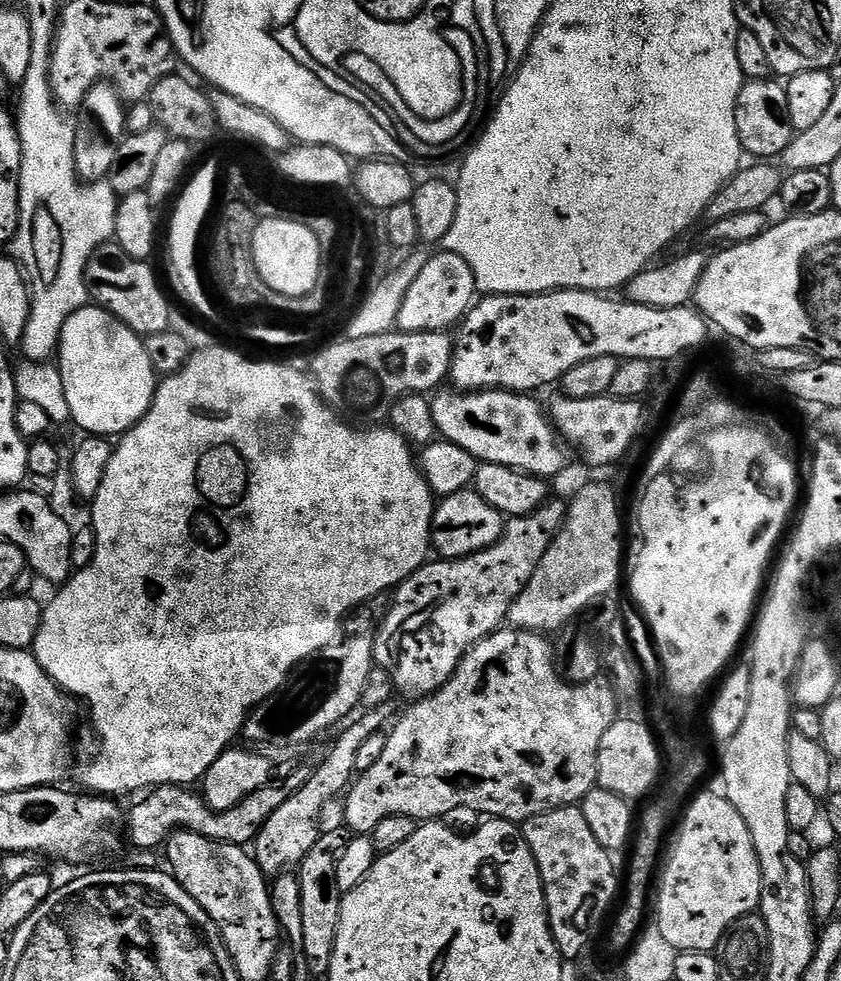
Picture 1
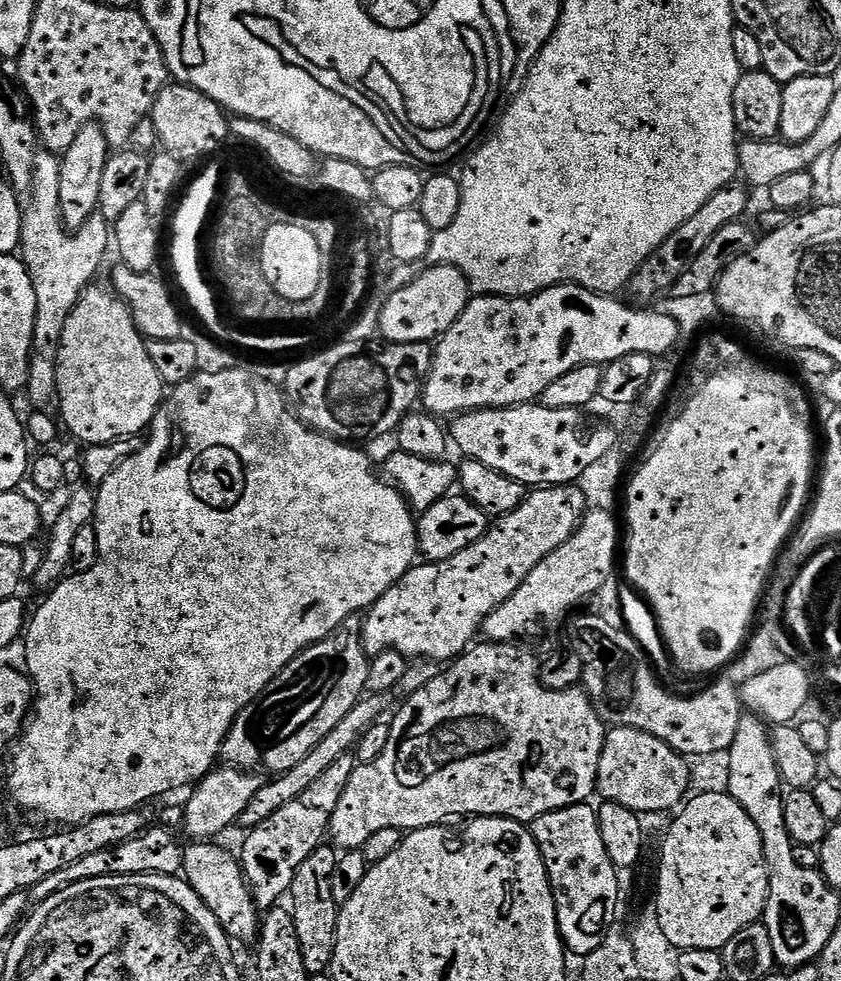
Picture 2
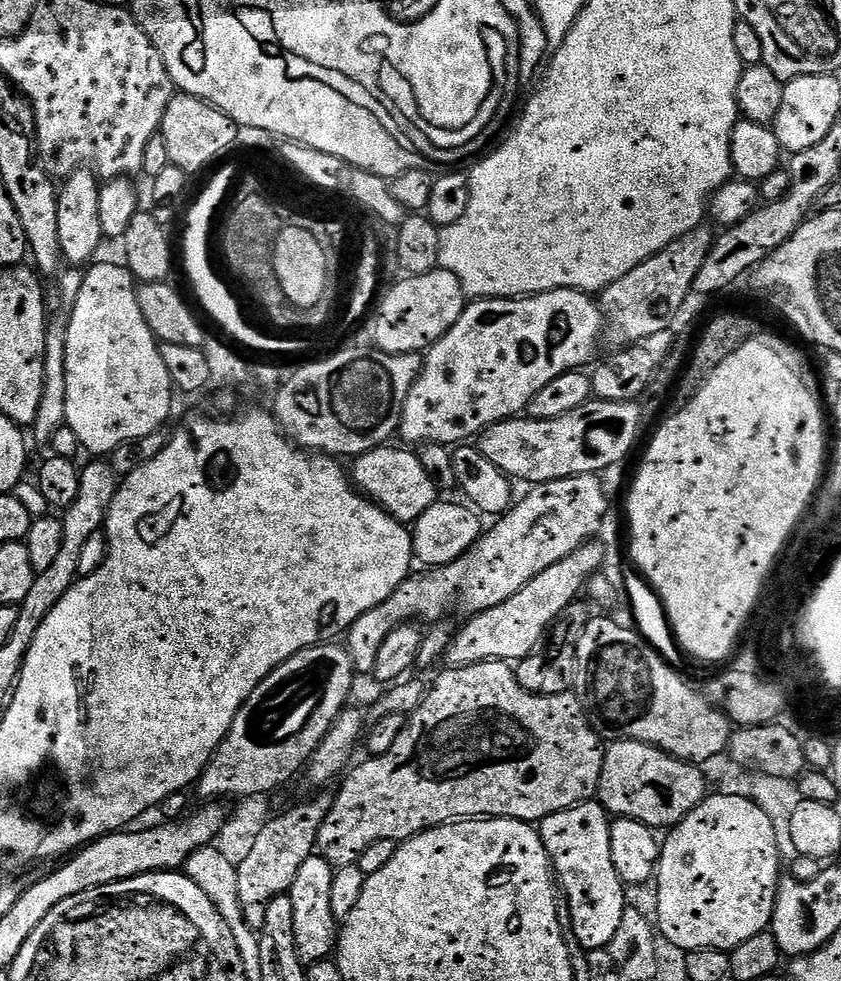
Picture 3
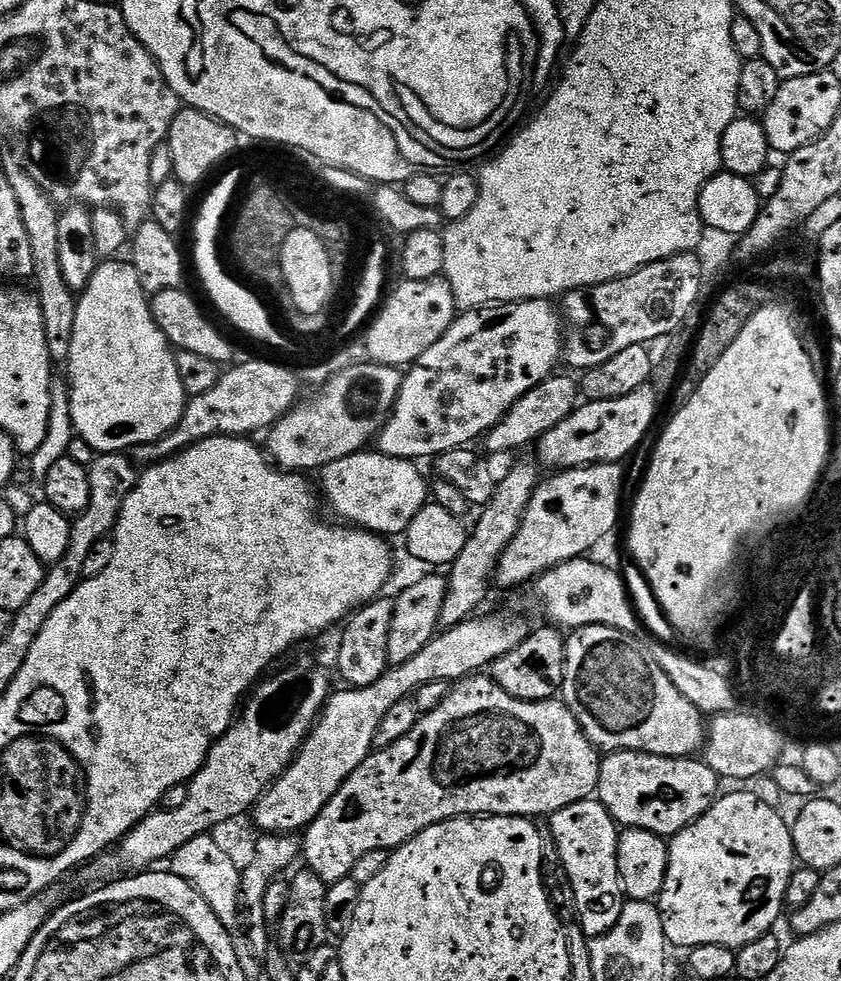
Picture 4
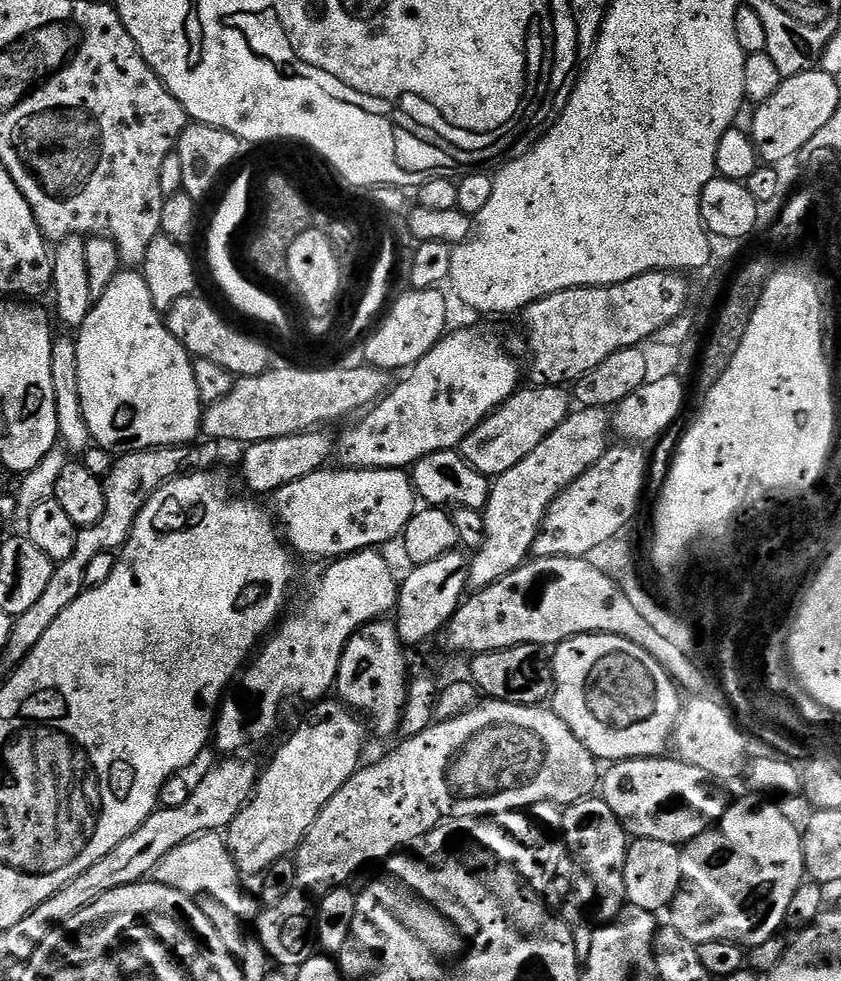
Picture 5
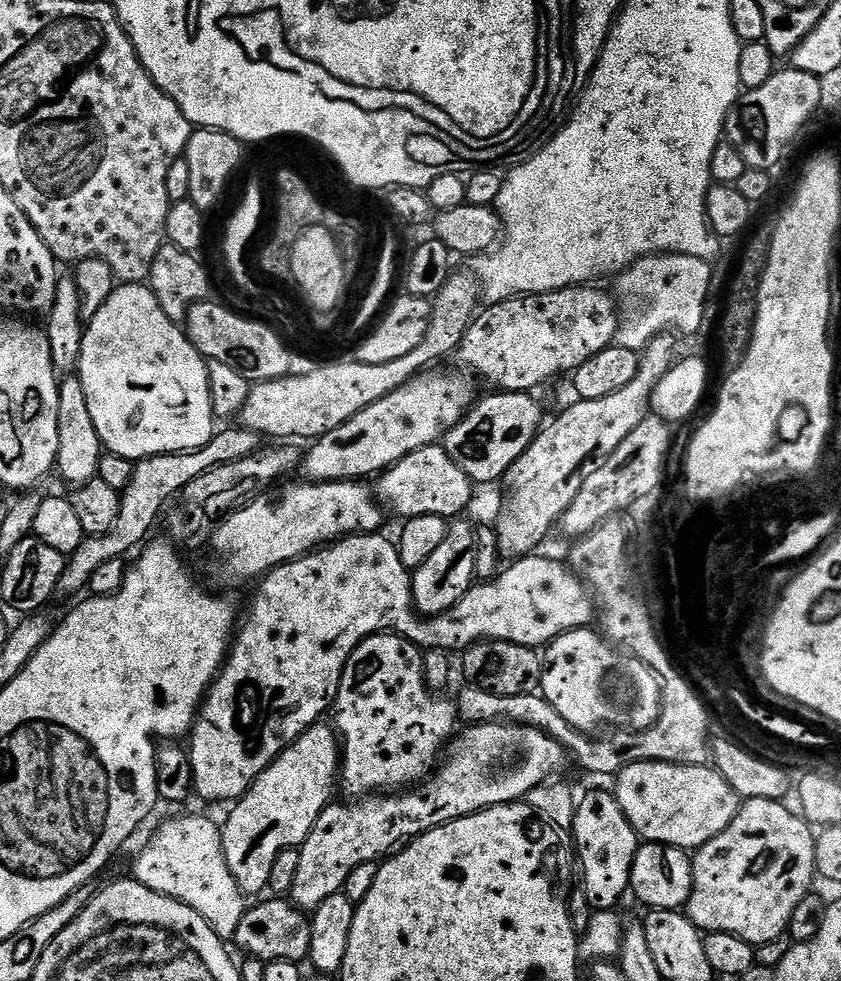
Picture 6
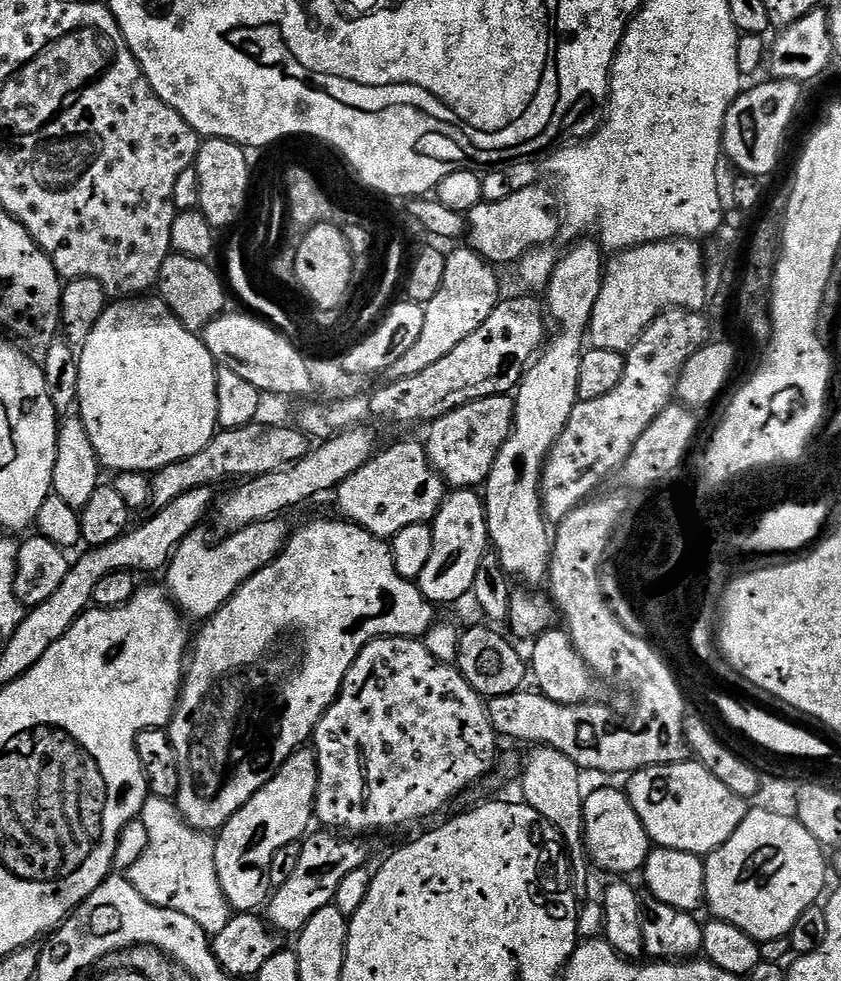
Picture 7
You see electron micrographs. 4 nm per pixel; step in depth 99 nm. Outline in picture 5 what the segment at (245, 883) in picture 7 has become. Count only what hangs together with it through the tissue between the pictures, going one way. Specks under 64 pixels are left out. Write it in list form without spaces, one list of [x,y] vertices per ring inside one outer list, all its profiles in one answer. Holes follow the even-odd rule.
[[[325,698],[319,701],[315,706],[309,708],[312,709],[309,710],[308,717],[306,717],[305,720],[289,734],[288,741],[286,741],[285,744],[273,754],[272,761],[268,764],[268,769],[266,769],[265,772],[263,769],[263,771],[259,773],[256,787],[252,789],[252,799],[248,801],[248,805],[237,814],[234,818],[234,822],[228,825],[226,829],[228,848],[232,852],[232,857],[236,863],[236,867],[240,869],[245,877],[252,876],[255,872],[256,875],[262,874],[274,862],[281,860],[283,856],[292,856],[296,849],[300,847],[301,842],[304,841],[304,835],[306,835],[306,833],[314,826],[314,822],[318,818],[318,814],[321,810],[326,806],[326,802],[330,802],[330,798],[334,798],[334,794],[338,794],[338,790],[342,790],[342,786],[346,786],[348,779],[361,767],[362,759],[360,760],[360,755],[364,752],[364,728],[366,732],[365,721],[361,719],[353,709],[349,708],[347,704],[336,698]]]

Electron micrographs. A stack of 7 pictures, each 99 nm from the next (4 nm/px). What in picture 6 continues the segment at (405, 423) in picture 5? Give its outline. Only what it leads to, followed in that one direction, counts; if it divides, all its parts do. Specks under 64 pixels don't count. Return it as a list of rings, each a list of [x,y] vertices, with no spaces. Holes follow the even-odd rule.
[[[425,370],[419,376],[415,376],[410,383],[394,390],[394,394],[386,394],[374,406],[366,406],[354,418],[350,418],[340,428],[330,430],[326,435],[319,437],[311,445],[309,452],[302,456],[303,479],[308,482],[325,484],[326,482],[338,482],[339,480],[363,481],[364,476],[375,477],[385,468],[393,468],[399,460],[406,458],[414,450],[422,450],[431,444],[440,444],[444,439],[444,433],[458,422],[462,422],[469,408],[477,403],[476,388],[473,381],[467,375],[459,376],[456,372],[436,372],[440,370]]]

